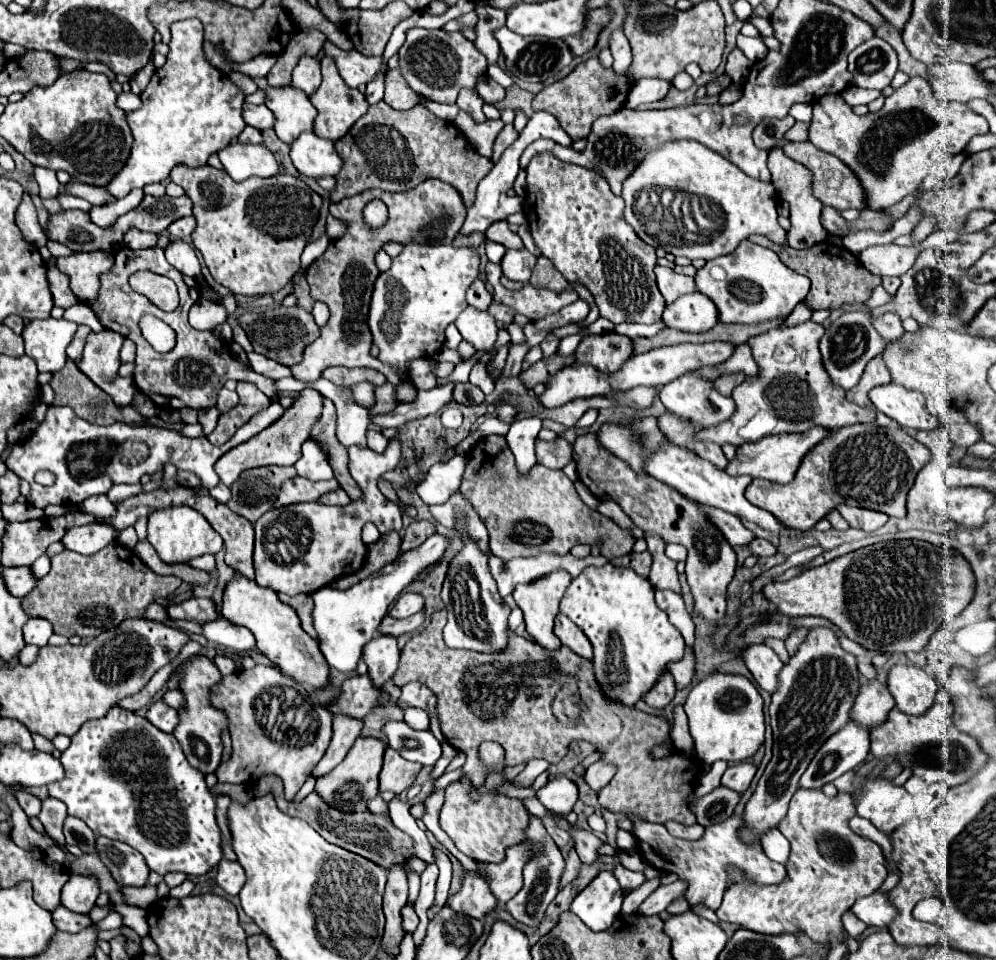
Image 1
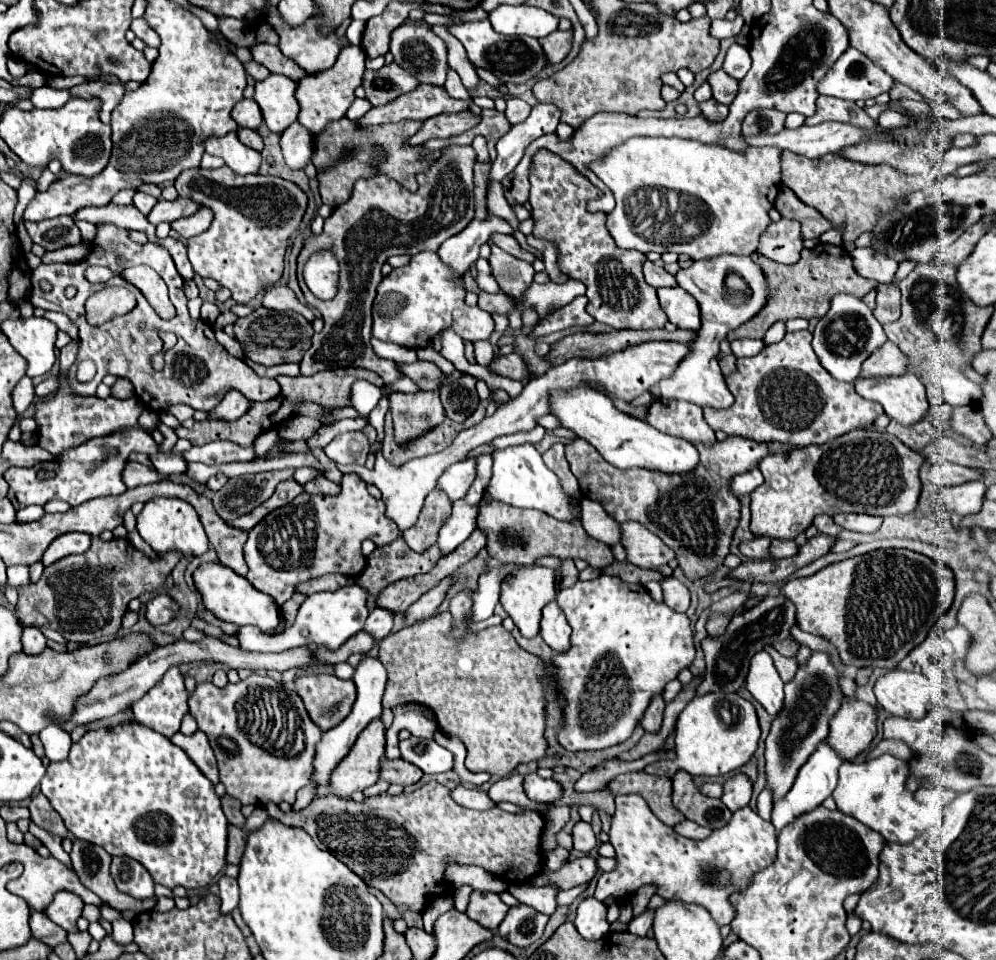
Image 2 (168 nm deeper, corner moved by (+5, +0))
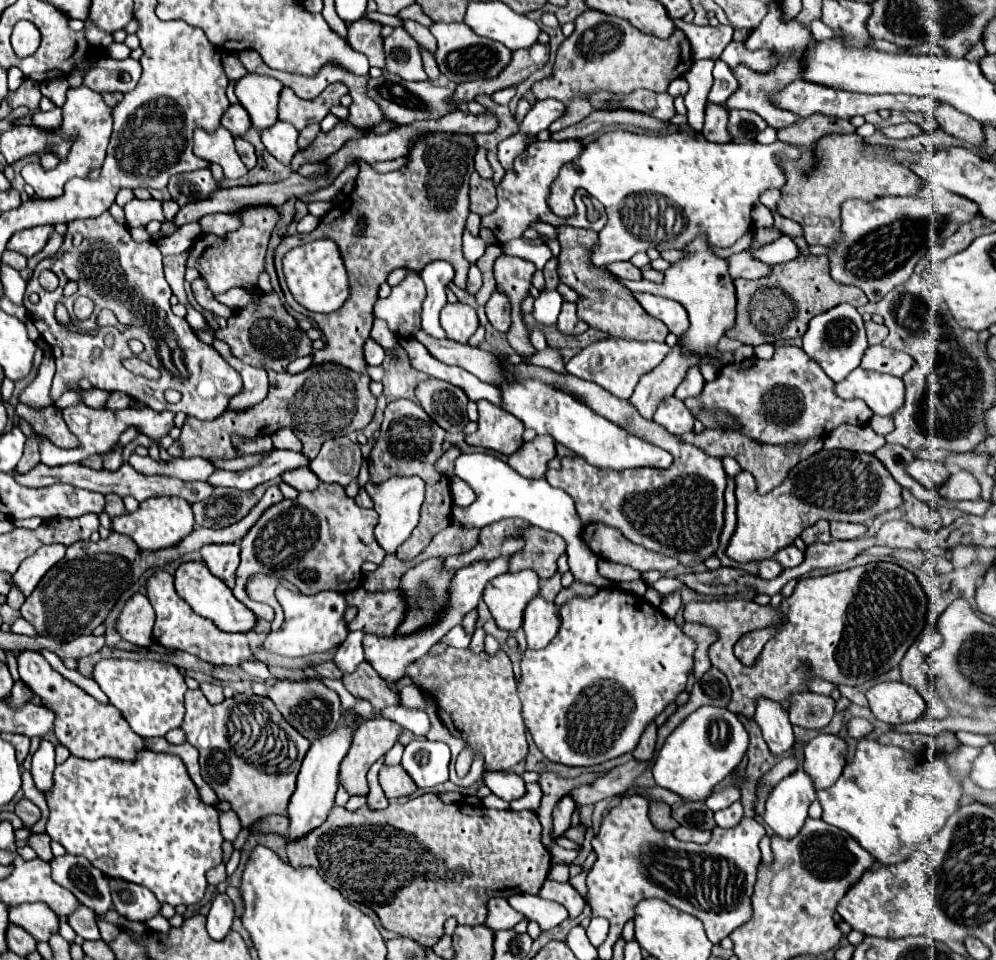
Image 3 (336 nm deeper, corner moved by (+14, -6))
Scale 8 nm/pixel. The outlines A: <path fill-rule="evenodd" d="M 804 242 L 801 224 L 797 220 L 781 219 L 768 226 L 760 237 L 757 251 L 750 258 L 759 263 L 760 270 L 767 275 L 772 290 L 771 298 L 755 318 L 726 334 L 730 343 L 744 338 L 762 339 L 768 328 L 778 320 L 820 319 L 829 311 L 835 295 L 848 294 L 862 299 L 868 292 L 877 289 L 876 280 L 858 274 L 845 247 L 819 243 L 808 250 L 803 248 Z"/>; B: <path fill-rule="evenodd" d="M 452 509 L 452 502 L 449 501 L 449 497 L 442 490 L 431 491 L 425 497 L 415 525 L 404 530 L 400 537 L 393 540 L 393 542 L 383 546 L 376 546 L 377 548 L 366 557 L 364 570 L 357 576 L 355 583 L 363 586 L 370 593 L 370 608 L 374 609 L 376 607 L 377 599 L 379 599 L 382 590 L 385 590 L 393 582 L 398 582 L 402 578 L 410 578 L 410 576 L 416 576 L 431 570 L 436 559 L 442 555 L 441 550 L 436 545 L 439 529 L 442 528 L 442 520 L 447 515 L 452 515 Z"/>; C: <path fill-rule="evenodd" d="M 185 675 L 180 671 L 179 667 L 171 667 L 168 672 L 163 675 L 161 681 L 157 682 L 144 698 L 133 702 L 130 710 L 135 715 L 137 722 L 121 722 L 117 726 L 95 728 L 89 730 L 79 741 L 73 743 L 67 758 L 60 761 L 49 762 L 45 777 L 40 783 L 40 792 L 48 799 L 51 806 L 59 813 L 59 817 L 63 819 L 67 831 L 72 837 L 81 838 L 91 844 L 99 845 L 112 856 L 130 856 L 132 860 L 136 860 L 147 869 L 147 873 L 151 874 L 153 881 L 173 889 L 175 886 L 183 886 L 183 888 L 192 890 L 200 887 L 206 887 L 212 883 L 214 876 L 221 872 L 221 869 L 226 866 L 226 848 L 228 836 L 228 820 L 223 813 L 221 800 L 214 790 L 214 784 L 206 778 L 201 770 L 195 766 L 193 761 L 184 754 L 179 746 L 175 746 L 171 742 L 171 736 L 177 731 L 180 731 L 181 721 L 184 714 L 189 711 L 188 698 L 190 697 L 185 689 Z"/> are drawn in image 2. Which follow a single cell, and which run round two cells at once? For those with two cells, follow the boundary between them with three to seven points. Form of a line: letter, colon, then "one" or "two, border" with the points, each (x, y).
A: two, border (804, 249), (800, 252), (799, 259), (795, 263), (788, 264), (774, 261), (757, 251)
B: two, border (400, 537), (417, 552), (422, 552), (435, 544)
C: two, border (136, 722), (142, 723), (170, 738)

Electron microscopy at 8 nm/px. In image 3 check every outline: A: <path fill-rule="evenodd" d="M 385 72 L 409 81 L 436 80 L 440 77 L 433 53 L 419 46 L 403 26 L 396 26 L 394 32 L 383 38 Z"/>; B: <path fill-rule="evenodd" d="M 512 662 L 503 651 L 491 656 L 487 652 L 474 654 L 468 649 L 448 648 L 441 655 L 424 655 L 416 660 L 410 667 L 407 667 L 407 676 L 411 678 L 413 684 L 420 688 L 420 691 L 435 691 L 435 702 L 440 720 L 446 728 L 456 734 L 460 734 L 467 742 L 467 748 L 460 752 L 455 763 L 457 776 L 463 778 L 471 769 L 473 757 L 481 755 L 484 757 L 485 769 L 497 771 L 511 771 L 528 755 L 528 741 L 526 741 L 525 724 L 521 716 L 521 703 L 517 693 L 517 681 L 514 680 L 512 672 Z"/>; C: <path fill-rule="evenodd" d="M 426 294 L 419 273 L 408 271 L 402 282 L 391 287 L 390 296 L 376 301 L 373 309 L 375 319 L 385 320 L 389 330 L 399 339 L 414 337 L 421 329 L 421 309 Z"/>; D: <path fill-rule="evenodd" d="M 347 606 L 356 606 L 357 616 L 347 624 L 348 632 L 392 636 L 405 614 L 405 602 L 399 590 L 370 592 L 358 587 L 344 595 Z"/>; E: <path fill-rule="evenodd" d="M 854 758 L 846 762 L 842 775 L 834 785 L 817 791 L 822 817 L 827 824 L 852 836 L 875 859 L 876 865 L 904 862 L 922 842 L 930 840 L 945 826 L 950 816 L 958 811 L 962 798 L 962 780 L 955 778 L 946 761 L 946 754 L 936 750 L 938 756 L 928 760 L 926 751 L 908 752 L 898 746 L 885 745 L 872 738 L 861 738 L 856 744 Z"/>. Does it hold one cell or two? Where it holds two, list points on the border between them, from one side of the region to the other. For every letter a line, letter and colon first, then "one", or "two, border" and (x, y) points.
A: two, border (419, 46), (418, 51), (423, 71), (429, 79)
B: one
C: one
D: one
E: one

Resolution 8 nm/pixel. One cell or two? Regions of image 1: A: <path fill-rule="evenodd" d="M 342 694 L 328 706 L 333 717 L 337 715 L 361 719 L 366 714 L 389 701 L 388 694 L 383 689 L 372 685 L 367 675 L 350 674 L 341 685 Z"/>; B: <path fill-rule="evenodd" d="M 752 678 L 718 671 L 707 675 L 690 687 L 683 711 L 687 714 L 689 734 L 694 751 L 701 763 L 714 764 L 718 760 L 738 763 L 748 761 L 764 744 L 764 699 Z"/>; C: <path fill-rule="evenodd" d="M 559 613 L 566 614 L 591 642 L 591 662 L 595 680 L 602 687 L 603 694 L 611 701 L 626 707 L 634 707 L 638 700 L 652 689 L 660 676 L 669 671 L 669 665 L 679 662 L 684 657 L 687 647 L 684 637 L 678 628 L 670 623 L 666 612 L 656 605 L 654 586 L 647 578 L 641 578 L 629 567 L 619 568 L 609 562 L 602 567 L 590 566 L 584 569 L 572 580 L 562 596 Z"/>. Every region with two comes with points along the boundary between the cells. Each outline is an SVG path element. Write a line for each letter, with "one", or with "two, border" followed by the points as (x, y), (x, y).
A: one
B: one
C: one

